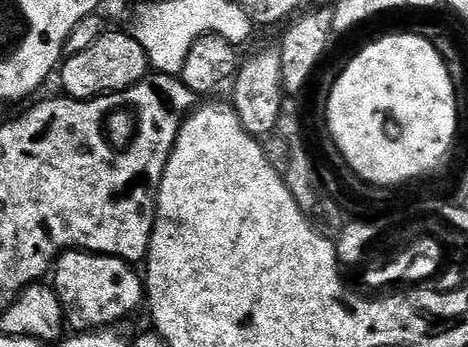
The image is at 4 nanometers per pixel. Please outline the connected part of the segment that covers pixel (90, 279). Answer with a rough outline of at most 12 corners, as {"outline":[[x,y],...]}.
{"outline":[[70,251],[51,284],[68,328],[117,327],[147,294],[130,262]]}

